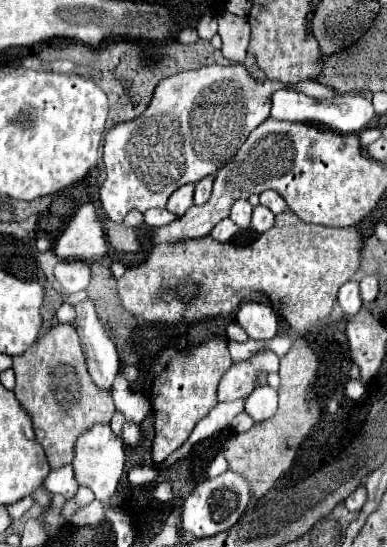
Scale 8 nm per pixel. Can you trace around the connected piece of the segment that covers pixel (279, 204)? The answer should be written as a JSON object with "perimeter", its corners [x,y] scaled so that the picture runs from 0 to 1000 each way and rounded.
{"perimeter":[[[685,347],[685,351],[674,355],[674,373],[690,377],[705,391],[726,391],[726,388],[742,384],[736,366],[731,366],[711,347]]]}

